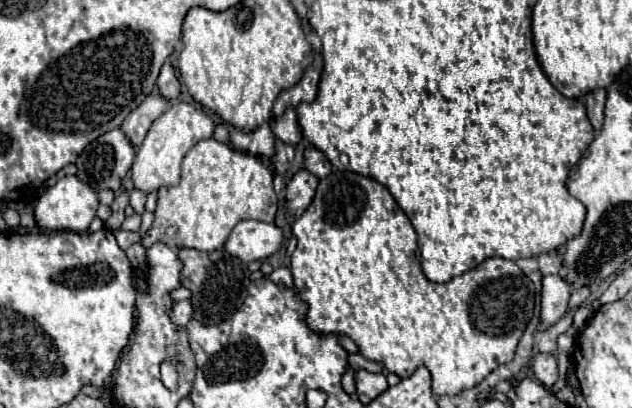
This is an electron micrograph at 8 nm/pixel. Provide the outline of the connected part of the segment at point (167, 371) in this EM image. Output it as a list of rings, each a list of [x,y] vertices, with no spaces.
[[[162,364],[160,370],[162,370],[162,384],[164,384],[168,390],[176,390],[176,388],[178,388],[178,370],[176,370],[176,366]]]

